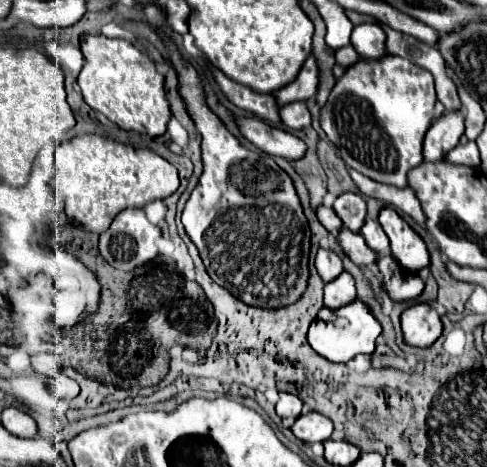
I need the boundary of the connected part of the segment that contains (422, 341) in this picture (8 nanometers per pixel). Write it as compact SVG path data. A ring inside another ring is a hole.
M428 303L410 305L402 317L404 341L412 347L430 347L442 333L442 321Z

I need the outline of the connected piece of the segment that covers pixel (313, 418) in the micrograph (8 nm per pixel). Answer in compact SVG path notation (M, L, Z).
M306 413L300 415L290 429L304 443L324 443L332 435L332 421L320 413Z

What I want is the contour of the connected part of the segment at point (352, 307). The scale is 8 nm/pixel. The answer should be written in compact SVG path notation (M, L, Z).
M354 301L342 309L322 309L308 329L310 347L332 363L348 363L356 355L372 353L374 341L382 333L380 323L372 317L370 309L360 301Z

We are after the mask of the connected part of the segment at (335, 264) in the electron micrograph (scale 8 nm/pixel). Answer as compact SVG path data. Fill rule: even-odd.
M318 249L314 265L316 265L318 275L322 277L322 281L324 281L324 283L334 281L334 279L344 271L344 269L342 269L342 261L340 261L340 257L338 257L334 251Z

